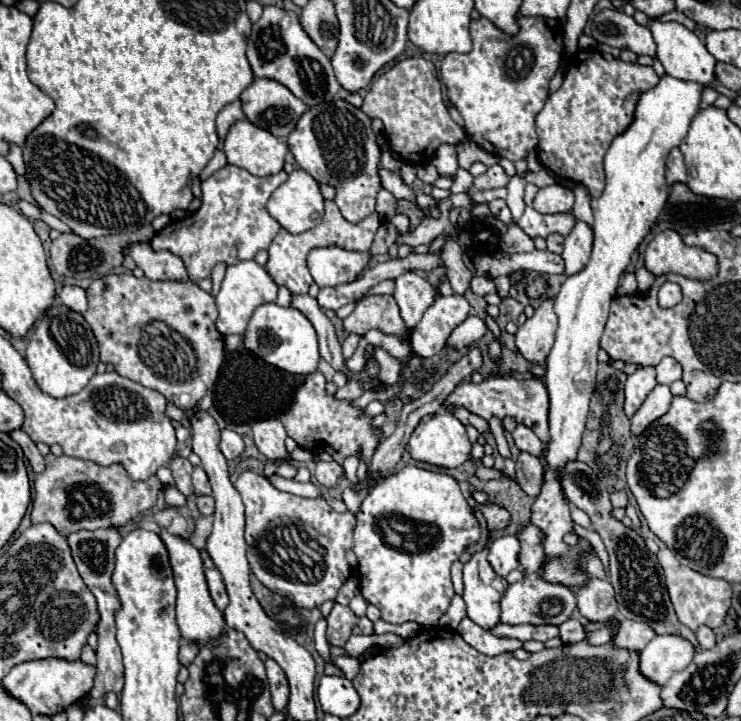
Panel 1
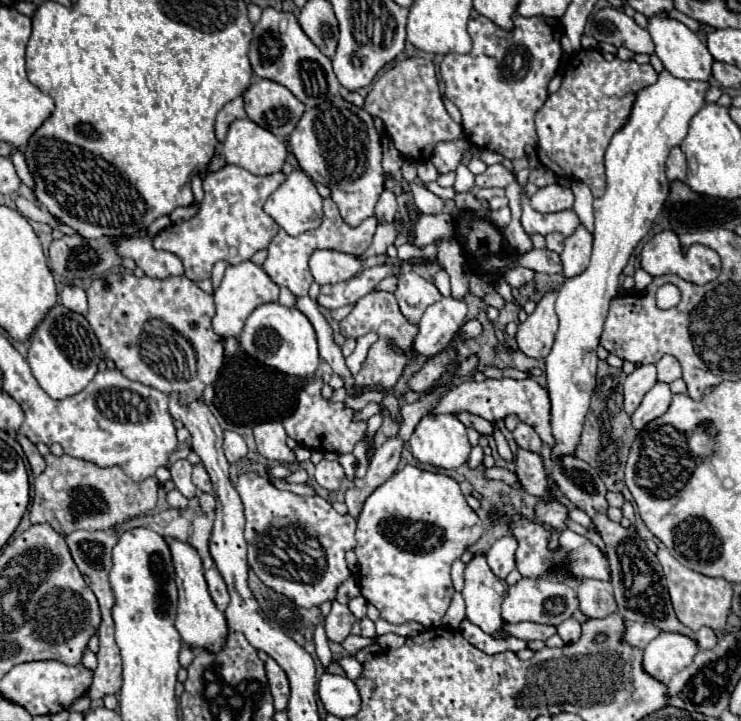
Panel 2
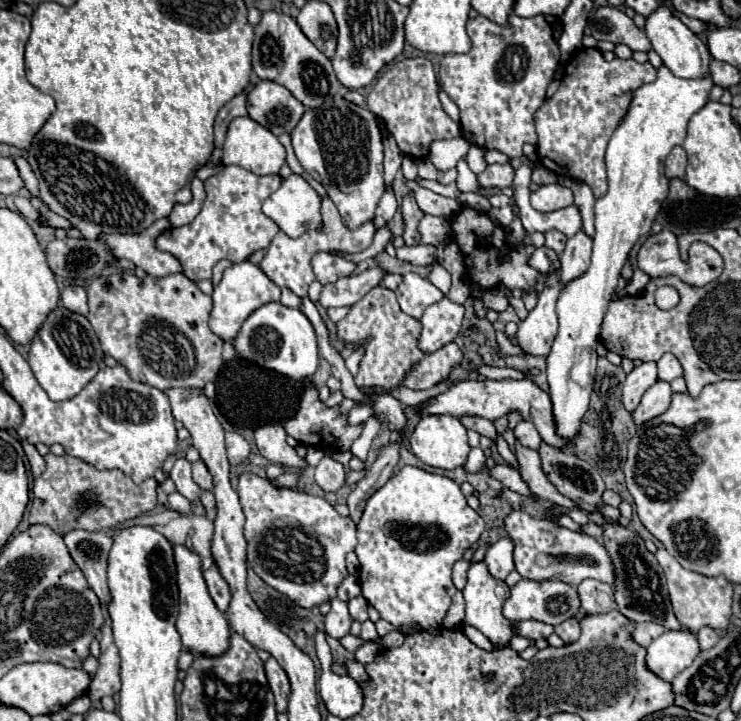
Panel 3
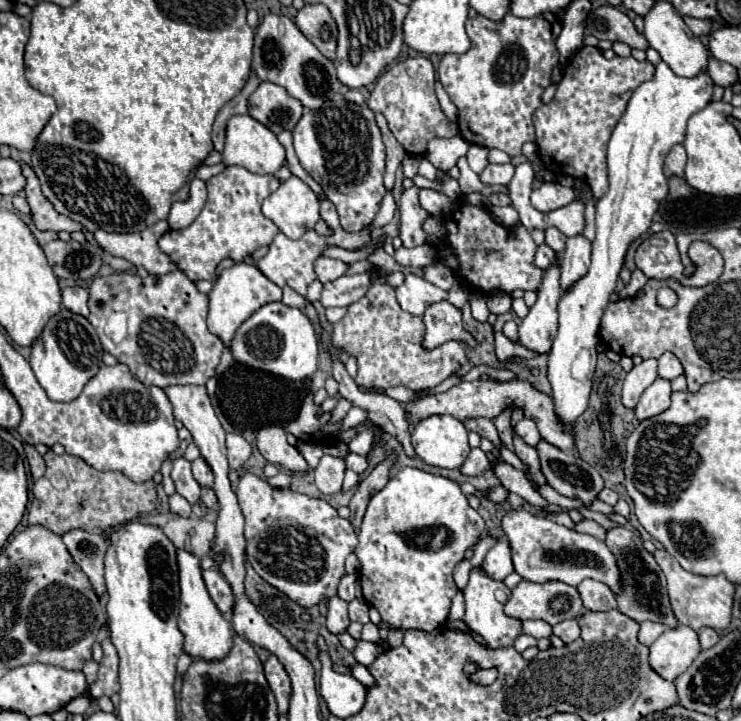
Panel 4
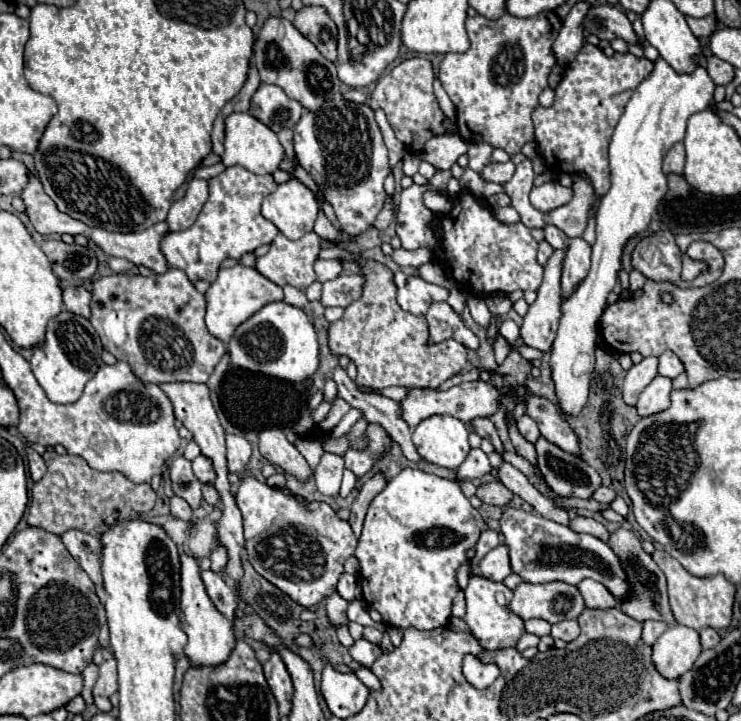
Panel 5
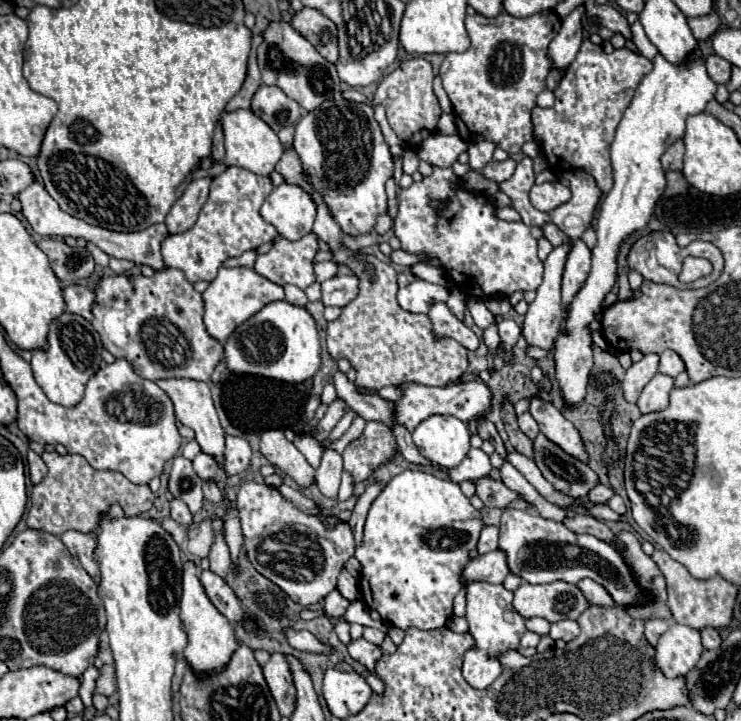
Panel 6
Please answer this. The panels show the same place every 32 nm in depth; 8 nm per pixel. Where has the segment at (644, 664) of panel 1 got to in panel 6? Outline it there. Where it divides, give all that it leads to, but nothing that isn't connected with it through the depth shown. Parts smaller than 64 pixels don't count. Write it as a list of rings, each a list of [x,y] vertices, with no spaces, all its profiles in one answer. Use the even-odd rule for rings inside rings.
[[[672,624],[660,636],[654,650],[658,670],[666,678],[684,676],[686,672],[690,672],[696,666],[700,654],[704,652],[700,644],[700,632],[682,624]]]

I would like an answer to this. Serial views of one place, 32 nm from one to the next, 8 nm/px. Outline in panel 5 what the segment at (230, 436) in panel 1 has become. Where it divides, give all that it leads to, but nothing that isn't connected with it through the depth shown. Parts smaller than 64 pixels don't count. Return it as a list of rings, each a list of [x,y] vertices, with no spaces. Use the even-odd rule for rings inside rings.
[[[226,436],[226,458],[228,458],[228,470],[230,472],[242,472],[252,450],[250,450],[250,444],[246,438],[242,436]]]

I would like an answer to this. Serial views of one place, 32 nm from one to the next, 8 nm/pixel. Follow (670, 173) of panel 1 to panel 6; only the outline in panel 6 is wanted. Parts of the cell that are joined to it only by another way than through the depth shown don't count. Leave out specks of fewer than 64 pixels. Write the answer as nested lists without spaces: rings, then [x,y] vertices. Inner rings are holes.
[[[678,140],[678,142],[674,142],[674,144],[664,152],[664,156],[662,156],[662,168],[664,168],[666,172],[670,172],[670,170],[680,172],[682,166],[684,166],[684,142]]]

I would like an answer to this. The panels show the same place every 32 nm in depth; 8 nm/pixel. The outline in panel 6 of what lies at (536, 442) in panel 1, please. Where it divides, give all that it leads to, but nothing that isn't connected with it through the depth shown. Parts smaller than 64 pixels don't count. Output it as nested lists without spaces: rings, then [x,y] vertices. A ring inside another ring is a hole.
[[[524,412],[524,414],[518,418],[518,426],[520,426],[520,430],[522,430],[530,440],[536,440],[536,436],[540,434],[536,420],[534,420],[528,412]]]

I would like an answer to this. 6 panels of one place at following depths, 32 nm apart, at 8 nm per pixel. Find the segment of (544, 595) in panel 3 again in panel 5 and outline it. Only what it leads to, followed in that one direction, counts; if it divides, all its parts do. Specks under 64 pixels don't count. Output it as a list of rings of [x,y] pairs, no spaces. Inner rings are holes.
[[[522,582],[514,590],[514,598],[508,604],[508,610],[522,620],[542,618],[550,624],[556,624],[566,618],[578,618],[584,612],[582,596],[576,586],[566,582],[548,582],[548,584],[530,584]]]

